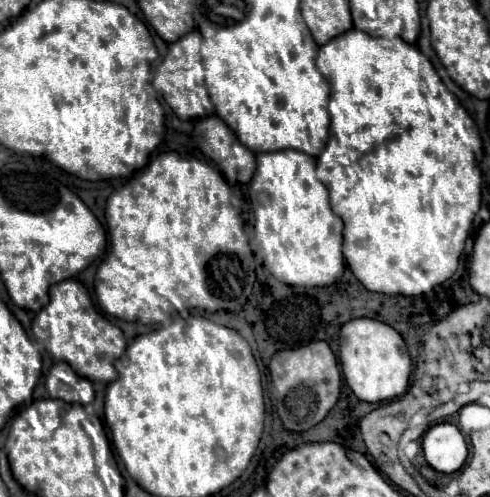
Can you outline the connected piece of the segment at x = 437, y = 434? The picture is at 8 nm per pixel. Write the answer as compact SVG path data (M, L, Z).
M449 422L435 424L423 436L423 454L431 468L437 472L455 472L467 460L467 442L461 430Z

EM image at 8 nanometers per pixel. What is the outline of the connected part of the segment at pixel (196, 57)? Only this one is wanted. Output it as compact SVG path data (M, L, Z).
M197 30L189 32L181 40L173 42L169 46L167 56L163 58L163 62L155 70L155 78L153 78L153 86L163 94L165 102L173 108L173 112L181 120L205 118L205 116L211 116L215 112L213 104L209 100L207 88L205 88L205 72L203 72L203 64L201 64L199 46L201 46L201 34Z

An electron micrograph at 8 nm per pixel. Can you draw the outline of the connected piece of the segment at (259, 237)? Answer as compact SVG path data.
M297 150L263 152L257 156L257 170L249 184L249 198L255 212L257 254L265 260L265 268L283 284L289 286L329 286L337 282L345 270L341 252L343 222L329 206L329 192L317 178L317 157Z

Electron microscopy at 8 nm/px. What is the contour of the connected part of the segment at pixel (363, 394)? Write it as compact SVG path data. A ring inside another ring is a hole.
M355 318L343 324L339 334L339 360L347 386L359 400L385 402L405 394L411 376L411 358L401 334L385 322Z

